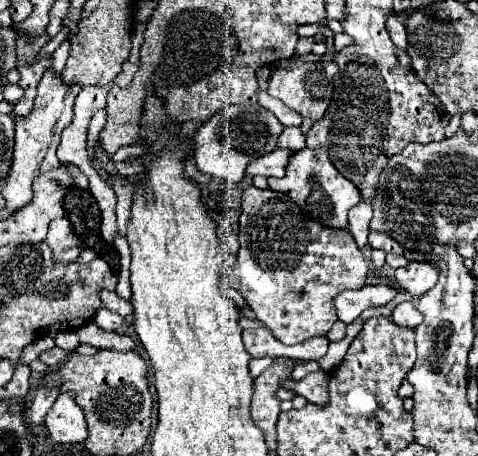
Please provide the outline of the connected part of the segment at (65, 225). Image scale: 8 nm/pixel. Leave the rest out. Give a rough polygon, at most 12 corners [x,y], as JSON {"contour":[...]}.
{"contour":[[57,218],[49,224],[47,246],[55,264],[75,262],[79,248],[71,222]]}

